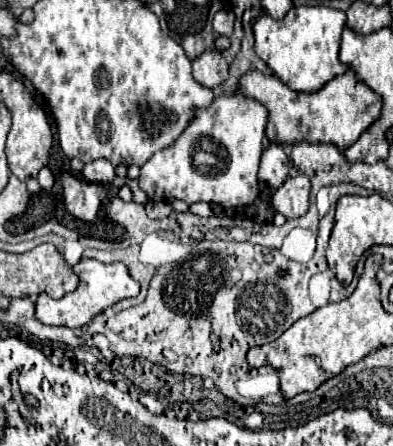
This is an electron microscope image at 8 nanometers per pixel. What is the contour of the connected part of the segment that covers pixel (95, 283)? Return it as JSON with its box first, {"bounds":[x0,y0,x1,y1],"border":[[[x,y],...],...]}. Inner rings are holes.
{"bounds":[35,260,139,328],"border":[[[79,260],[73,266],[73,272],[79,276],[77,290],[65,294],[61,300],[53,300],[47,294],[39,294],[35,302],[35,318],[47,326],[67,326],[67,328],[81,328],[85,326],[93,316],[103,312],[105,308],[113,306],[115,302],[123,298],[133,298],[139,294],[139,282],[135,282],[125,264],[113,262],[103,264],[99,260]]]}

